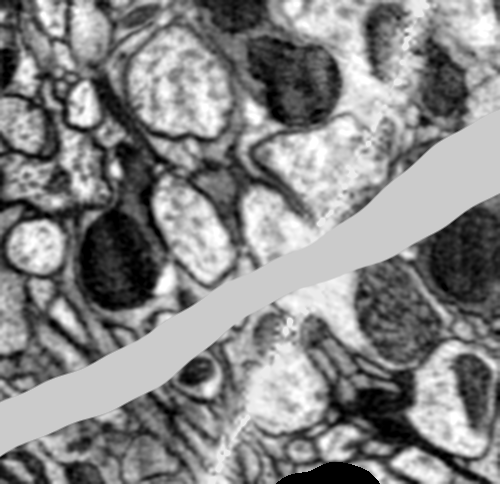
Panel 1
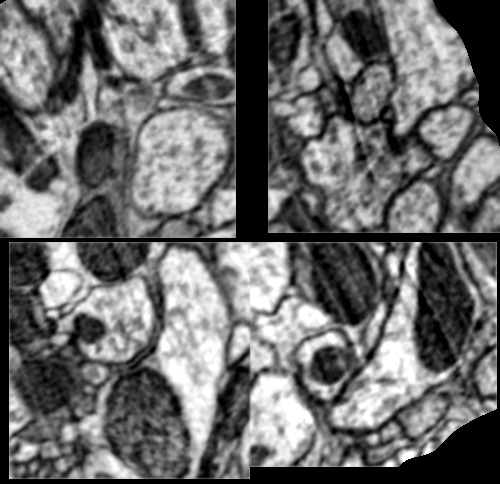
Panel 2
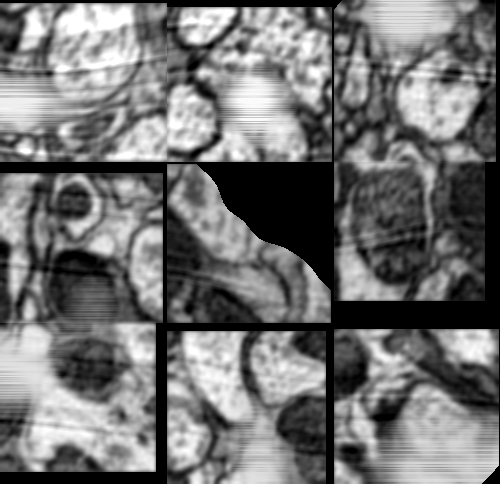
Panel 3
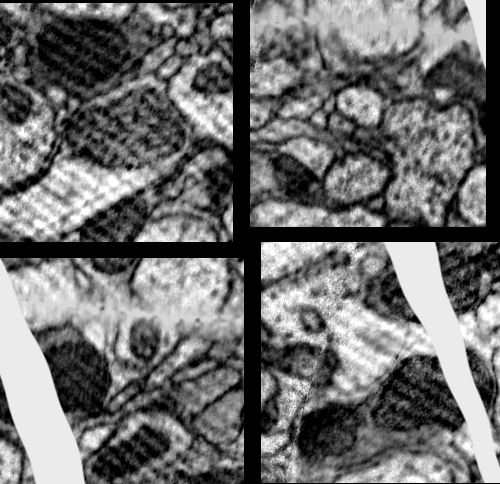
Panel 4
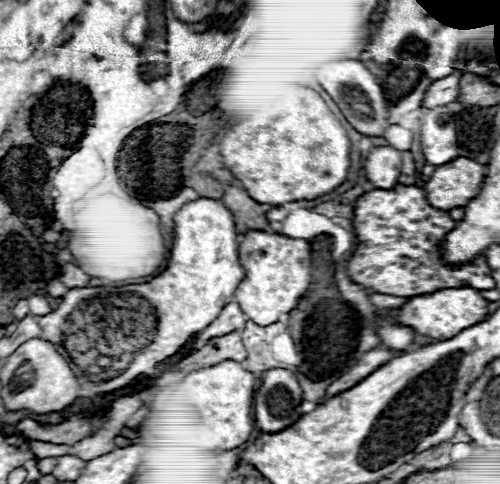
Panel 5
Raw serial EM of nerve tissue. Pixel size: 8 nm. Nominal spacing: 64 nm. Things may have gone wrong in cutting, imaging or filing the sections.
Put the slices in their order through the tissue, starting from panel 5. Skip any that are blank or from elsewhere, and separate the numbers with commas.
5, 2, 3, 4, 1

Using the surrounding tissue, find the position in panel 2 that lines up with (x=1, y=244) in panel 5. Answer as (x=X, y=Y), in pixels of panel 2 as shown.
(x=20, y=372)

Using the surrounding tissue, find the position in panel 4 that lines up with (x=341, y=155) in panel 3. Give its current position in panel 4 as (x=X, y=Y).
(x=213, y=382)

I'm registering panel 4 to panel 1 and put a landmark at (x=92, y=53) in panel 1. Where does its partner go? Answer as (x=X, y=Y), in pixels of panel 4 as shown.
(x=313, y=79)

